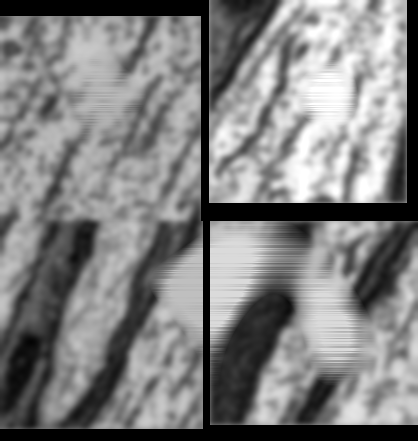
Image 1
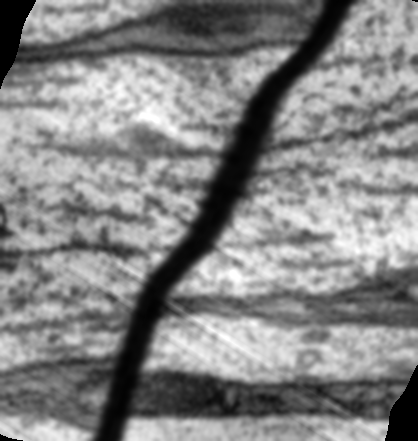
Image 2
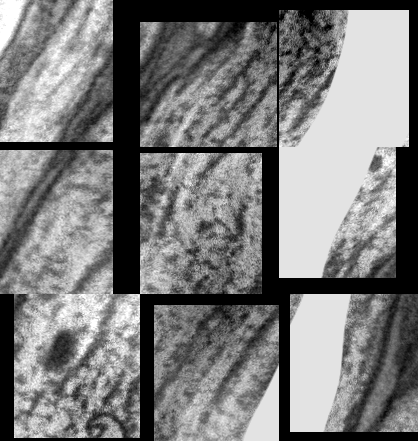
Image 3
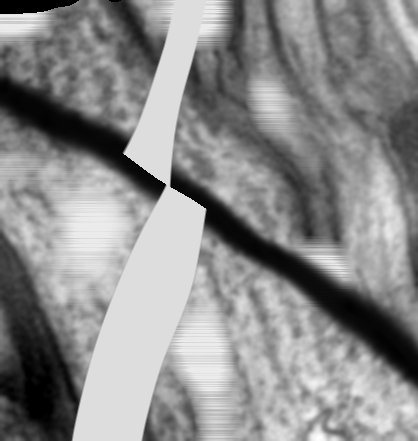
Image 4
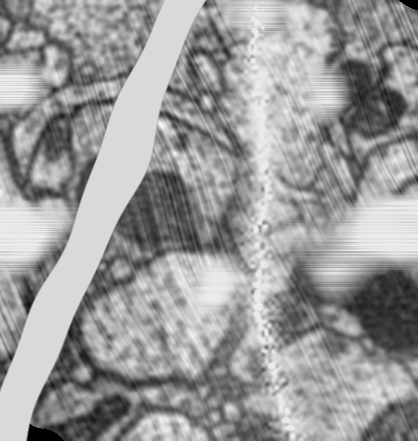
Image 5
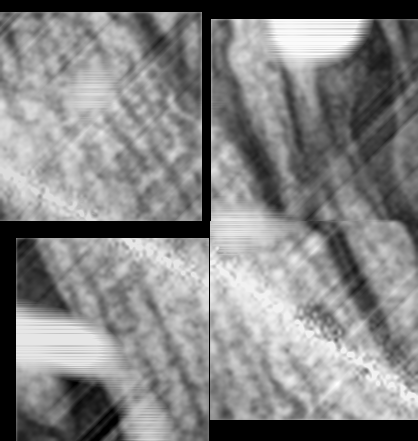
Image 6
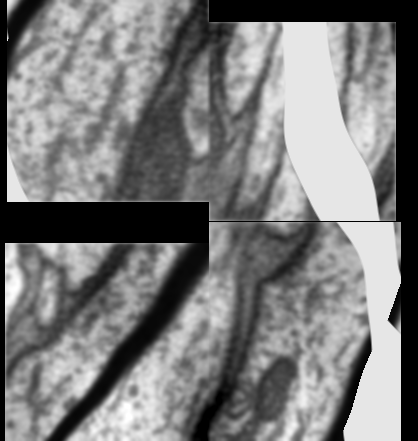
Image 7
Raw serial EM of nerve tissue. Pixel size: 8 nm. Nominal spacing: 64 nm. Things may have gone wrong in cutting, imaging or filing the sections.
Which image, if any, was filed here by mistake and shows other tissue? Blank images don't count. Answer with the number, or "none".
5

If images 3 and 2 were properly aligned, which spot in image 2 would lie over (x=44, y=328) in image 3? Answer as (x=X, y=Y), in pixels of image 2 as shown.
(x=73, y=324)

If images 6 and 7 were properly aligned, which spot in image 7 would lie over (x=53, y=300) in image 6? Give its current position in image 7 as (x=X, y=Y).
(x=194, y=22)

